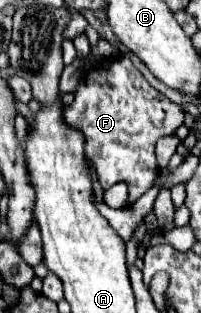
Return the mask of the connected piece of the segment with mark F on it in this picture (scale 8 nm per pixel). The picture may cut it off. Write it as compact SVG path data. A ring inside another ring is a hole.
M121 55L115 61L97 63L91 71L83 73L73 103L65 107L65 119L83 133L85 155L97 169L99 185L109 189L111 185L125 181L125 185L129 185L125 205L133 205L159 175L155 159L157 139L175 135L177 127L183 125L185 113L179 105L151 87L127 55Z

